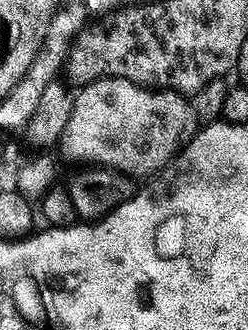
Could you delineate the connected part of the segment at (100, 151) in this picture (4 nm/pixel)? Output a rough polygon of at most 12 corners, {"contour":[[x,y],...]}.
{"contour":[[100,78],[58,151],[136,180],[196,135],[185,95]]}

